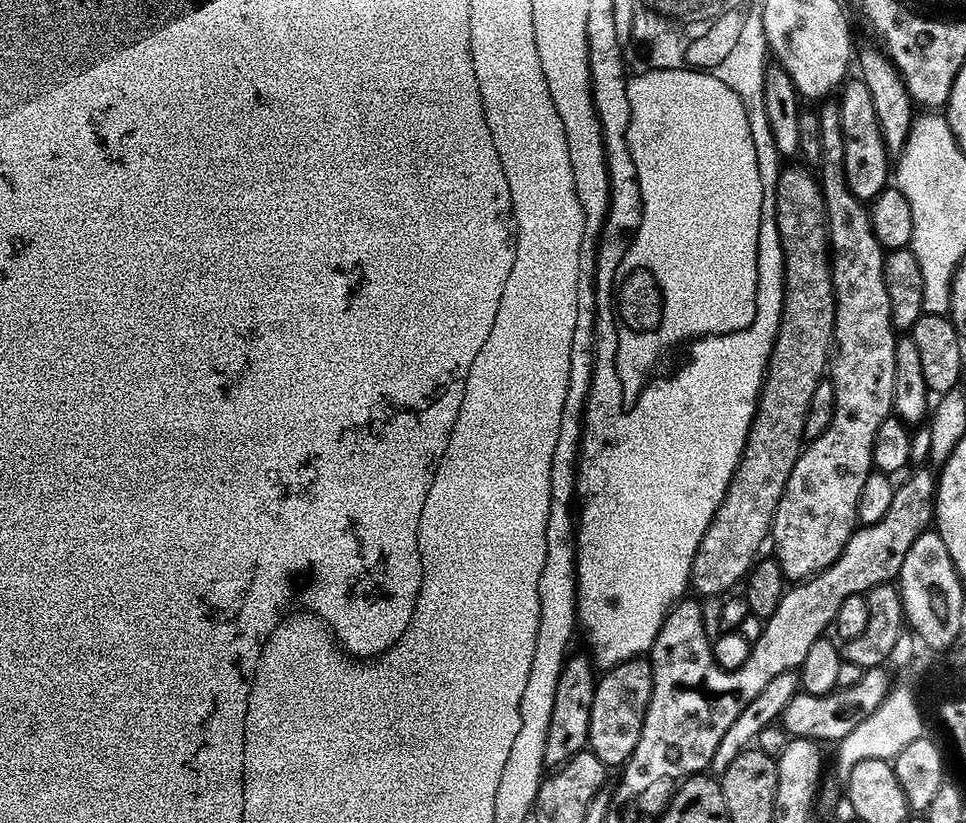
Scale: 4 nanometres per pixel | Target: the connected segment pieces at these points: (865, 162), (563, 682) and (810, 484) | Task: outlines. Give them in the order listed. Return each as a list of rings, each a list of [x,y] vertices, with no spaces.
[[[852,78],[843,85],[842,93],[844,92],[844,97],[839,97],[838,103],[841,110],[841,124],[842,130],[844,131],[845,136],[845,168],[846,168],[846,178],[848,179],[850,190],[857,197],[857,199],[872,202],[876,197],[880,196],[885,189],[889,187],[890,182],[888,182],[888,159],[890,159],[890,153],[884,144],[884,139],[882,138],[882,130],[878,126],[878,114],[874,114],[874,98],[870,95],[870,86],[866,86],[866,82],[863,78]]]
[[[587,655],[584,656],[576,656],[573,660],[572,657],[565,659],[564,669],[554,682],[554,706],[544,751],[545,765],[552,770],[562,767],[567,760],[588,748],[590,714],[594,706],[598,676],[593,661]]]
[[[852,432],[817,435],[817,440],[800,453],[800,460],[790,474],[782,502],[772,523],[771,543],[776,543],[774,559],[785,577],[792,582],[811,580],[834,566],[851,536],[857,532],[860,495],[873,474],[873,460],[865,452],[835,452],[836,440],[856,440]]]

